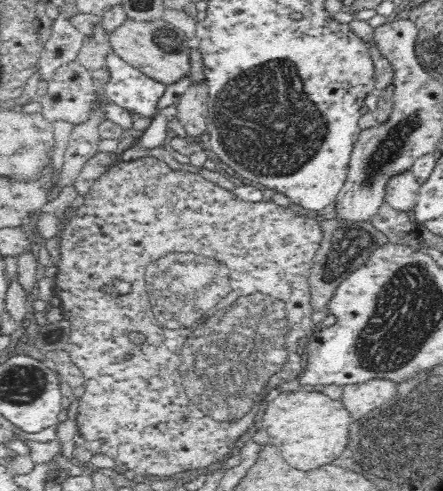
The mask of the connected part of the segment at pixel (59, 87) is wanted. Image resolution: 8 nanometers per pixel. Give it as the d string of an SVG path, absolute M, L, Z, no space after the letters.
M77 60L59 66L54 76L45 84L45 91L37 98L42 104L42 115L50 122L66 120L73 125L86 122L93 111L92 102L97 98L96 83L91 72Z

